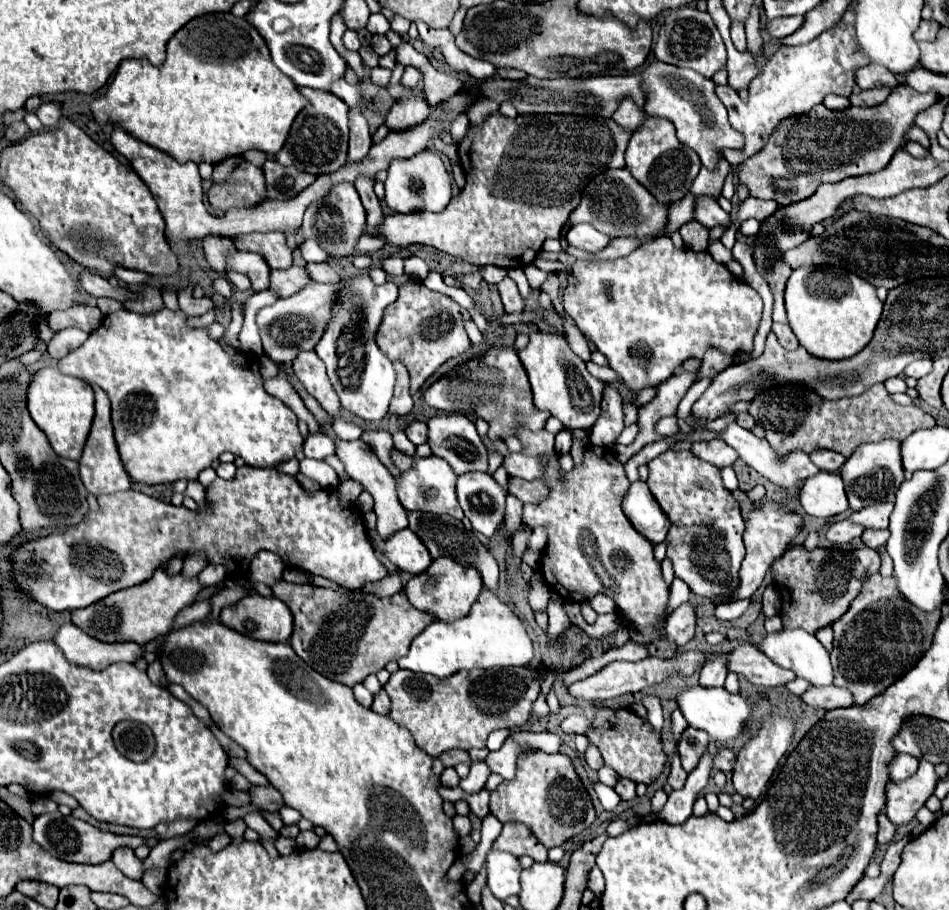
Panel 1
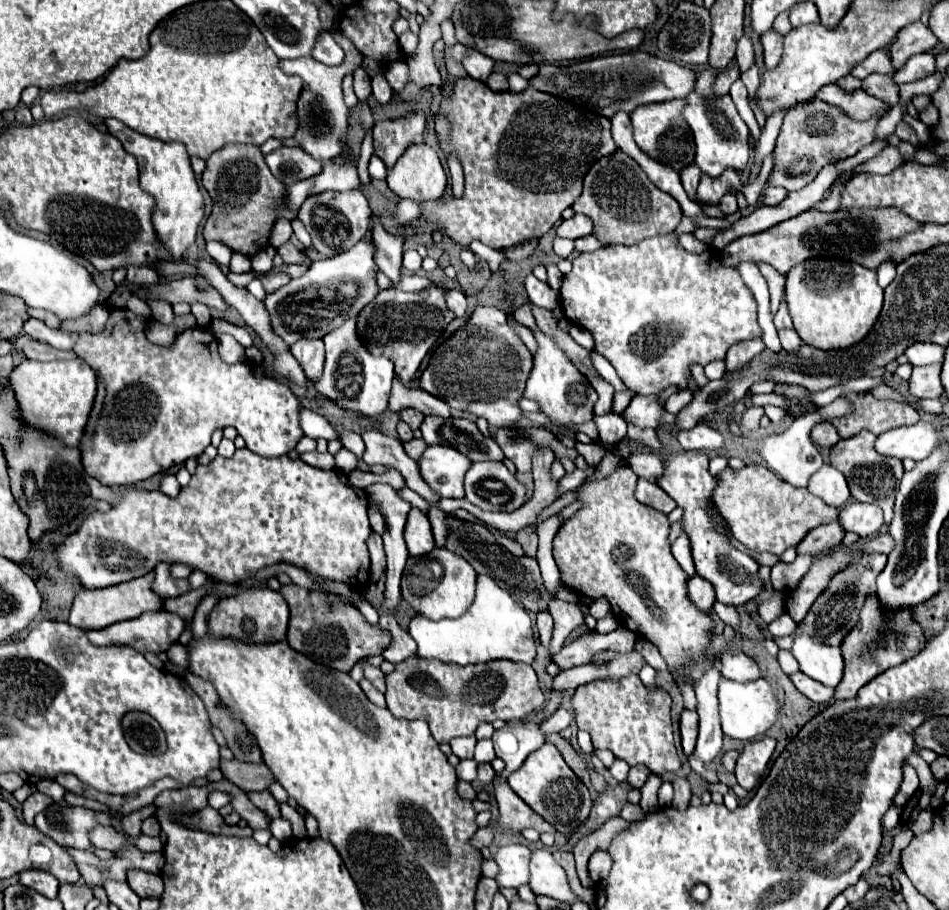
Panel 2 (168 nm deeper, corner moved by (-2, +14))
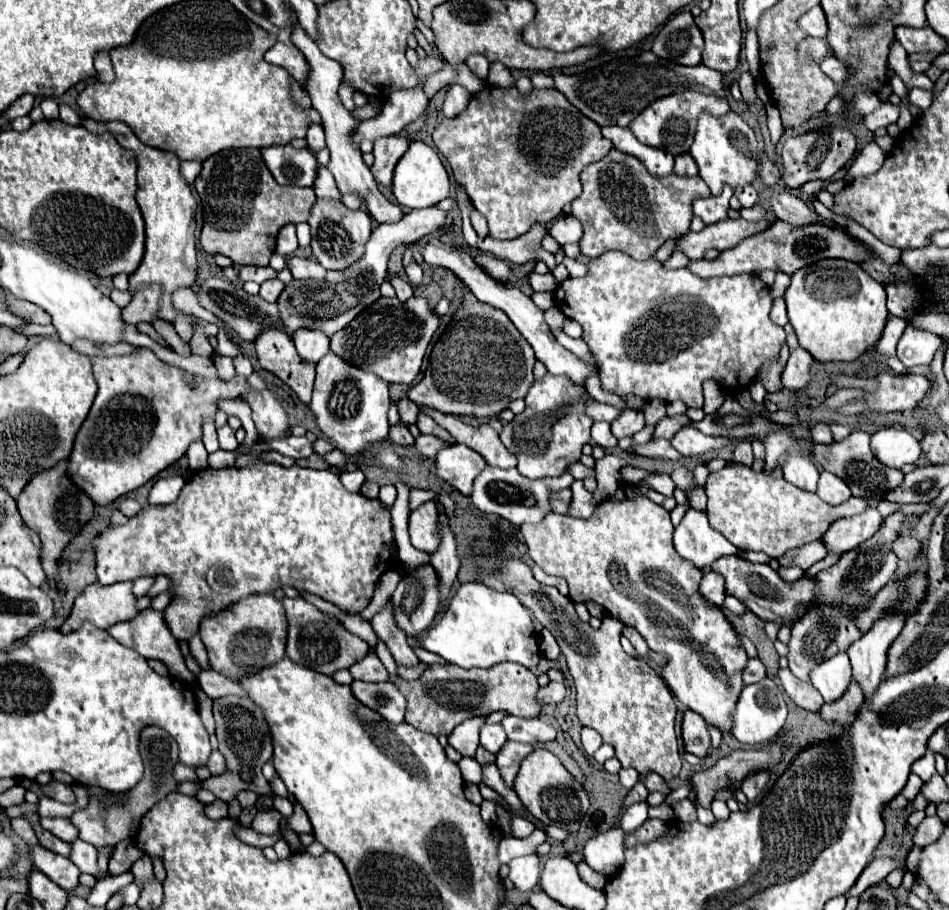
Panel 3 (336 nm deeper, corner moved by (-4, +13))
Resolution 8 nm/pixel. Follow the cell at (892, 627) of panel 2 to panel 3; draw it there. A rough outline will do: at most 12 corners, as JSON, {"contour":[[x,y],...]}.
{"contour":[[853,679],[845,695],[821,707],[825,721],[853,723],[865,697]]}

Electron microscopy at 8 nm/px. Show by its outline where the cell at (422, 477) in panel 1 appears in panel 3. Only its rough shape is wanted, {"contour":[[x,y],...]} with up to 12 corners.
{"contour":[[449,445],[435,459],[441,477],[463,495],[485,459],[465,445]]}

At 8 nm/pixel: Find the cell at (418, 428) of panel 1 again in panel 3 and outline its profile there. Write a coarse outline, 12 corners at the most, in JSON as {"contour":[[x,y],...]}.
{"contour":[[407,397],[399,401],[405,425],[417,423],[419,409]]}

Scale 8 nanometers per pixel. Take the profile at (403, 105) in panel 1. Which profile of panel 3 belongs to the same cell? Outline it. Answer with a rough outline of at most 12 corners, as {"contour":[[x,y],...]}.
{"contour":[[381,137],[373,149],[371,173],[391,187],[393,169],[411,141]]}

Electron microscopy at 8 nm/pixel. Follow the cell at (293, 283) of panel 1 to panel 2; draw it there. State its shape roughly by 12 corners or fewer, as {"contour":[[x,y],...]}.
{"contour":[[283,270],[261,276],[267,294],[285,286],[289,278]]}

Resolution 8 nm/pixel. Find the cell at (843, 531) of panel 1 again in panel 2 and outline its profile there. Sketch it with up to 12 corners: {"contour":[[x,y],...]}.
{"contour":[[839,522],[811,530],[797,554],[819,556],[843,540]]}

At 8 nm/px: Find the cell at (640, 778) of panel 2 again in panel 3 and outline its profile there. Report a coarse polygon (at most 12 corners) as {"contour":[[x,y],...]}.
{"contour":[[657,773],[641,775],[641,783],[653,791],[667,791]]}

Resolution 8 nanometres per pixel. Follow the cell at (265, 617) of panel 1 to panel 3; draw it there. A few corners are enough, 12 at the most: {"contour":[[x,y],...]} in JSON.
{"contour":[[271,593],[207,615],[211,669],[235,681],[285,655],[287,619]]}

